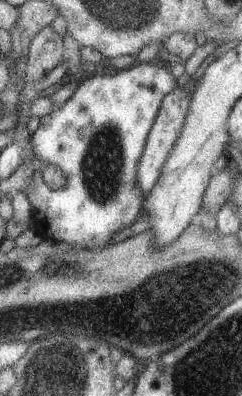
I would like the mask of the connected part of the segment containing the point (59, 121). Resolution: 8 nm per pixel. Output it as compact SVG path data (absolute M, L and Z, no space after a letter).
M137 62L130 69L119 70L109 75L105 69L87 79L77 94L63 108L43 117L33 137L37 154L49 164L57 166L67 176L65 188L54 189L44 176L37 172L35 184L26 196L31 202L31 217L34 227L46 238L56 240L60 245L81 250L97 250L115 244L115 238L125 228L134 228L146 213L147 193L139 184L139 164L145 156L149 137L165 102L165 98L179 88L177 78L169 68L150 62Z

